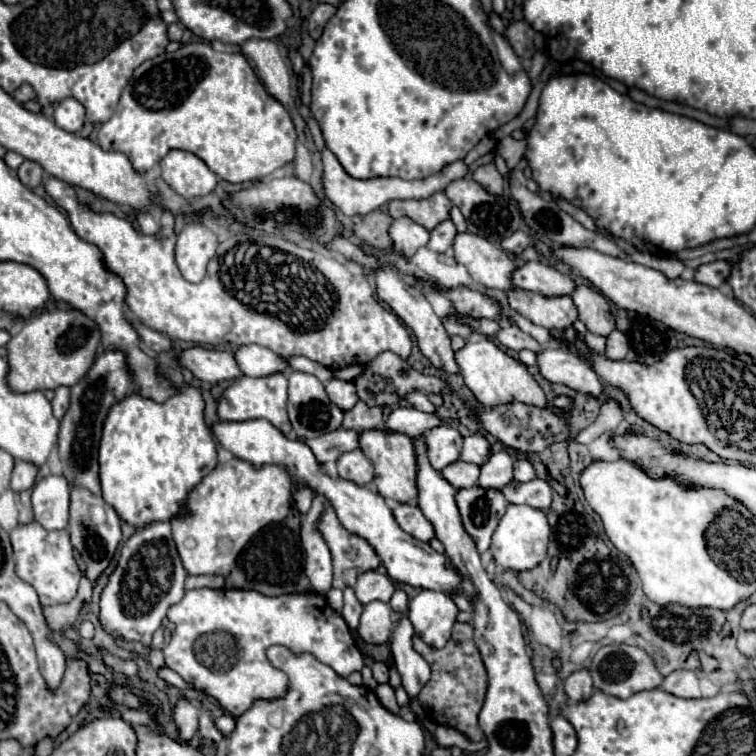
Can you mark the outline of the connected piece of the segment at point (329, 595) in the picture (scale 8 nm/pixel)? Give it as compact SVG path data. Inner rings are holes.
M331 588L325 593L325 599L327 599L329 607L333 607L333 611L337 611L337 615L341 615L341 603L343 603L343 592L339 590Z

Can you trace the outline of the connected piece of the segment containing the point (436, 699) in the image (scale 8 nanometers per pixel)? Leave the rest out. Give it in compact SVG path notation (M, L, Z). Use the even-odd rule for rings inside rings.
M455 623L453 635L443 649L431 649L417 635L413 637L413 649L429 663L431 679L423 685L419 701L423 709L439 723L461 731L469 741L481 741L483 731L477 725L477 715L483 707L487 691L487 673L481 661L481 653L473 641L473 627L469 623Z

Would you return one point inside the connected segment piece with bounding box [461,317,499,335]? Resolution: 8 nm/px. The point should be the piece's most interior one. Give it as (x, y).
(489, 327)

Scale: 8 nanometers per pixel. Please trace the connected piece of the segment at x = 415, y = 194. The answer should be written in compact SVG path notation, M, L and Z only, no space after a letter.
M323 151L323 161L325 161L325 173L323 173L325 193L331 199L331 203L335 207L339 207L349 217L371 213L371 211L383 207L385 203L389 203L393 199L427 199L429 195L443 191L451 181L463 179L463 177L469 175L469 165L465 161L457 161L457 163L451 163L449 167L445 167L441 173L431 175L427 179L419 179L419 181L405 181L405 179L399 179L399 177L377 177L377 179L361 181L361 179L349 177L331 151Z

